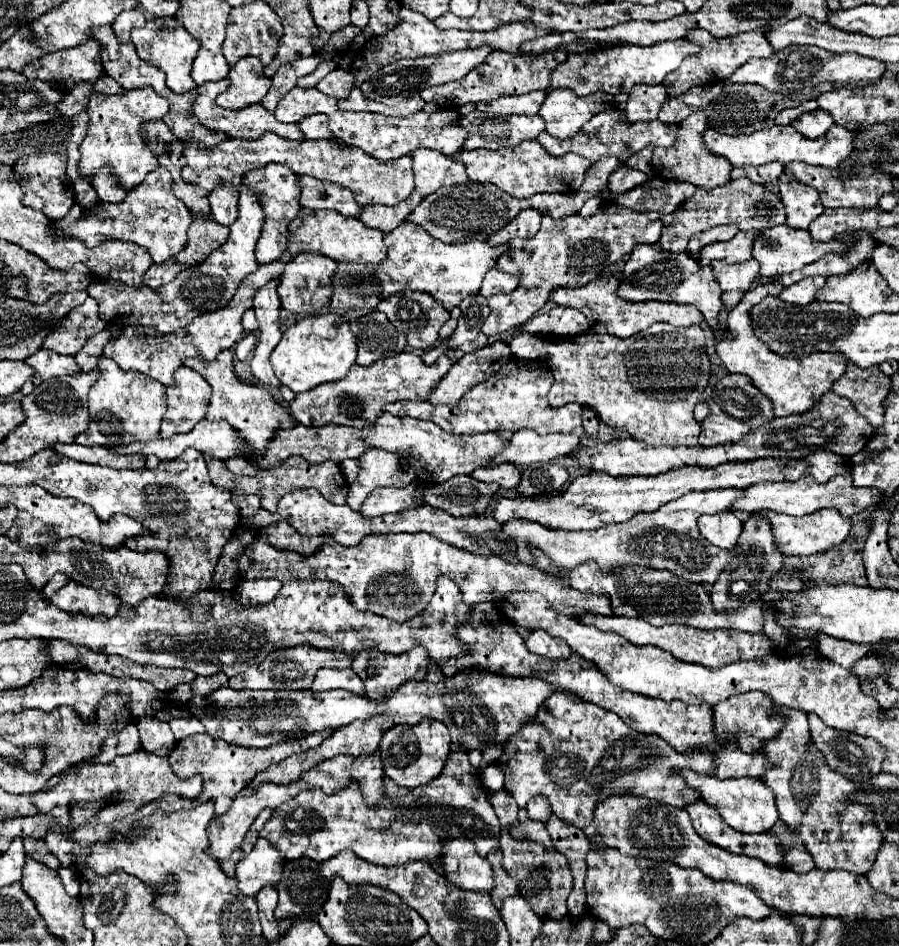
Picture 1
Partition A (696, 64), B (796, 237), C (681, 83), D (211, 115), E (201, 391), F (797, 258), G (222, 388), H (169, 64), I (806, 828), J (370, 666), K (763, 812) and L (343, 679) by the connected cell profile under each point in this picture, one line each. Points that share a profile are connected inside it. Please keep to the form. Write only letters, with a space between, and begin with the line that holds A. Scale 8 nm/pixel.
A C
B F
D
E
G
H
I
J
K
L

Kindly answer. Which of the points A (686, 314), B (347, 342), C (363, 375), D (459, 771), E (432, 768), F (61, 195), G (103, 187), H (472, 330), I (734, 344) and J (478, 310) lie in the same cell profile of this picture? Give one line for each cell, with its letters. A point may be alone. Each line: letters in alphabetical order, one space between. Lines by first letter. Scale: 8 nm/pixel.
A
B
C
D
E
F
G
H J
I

